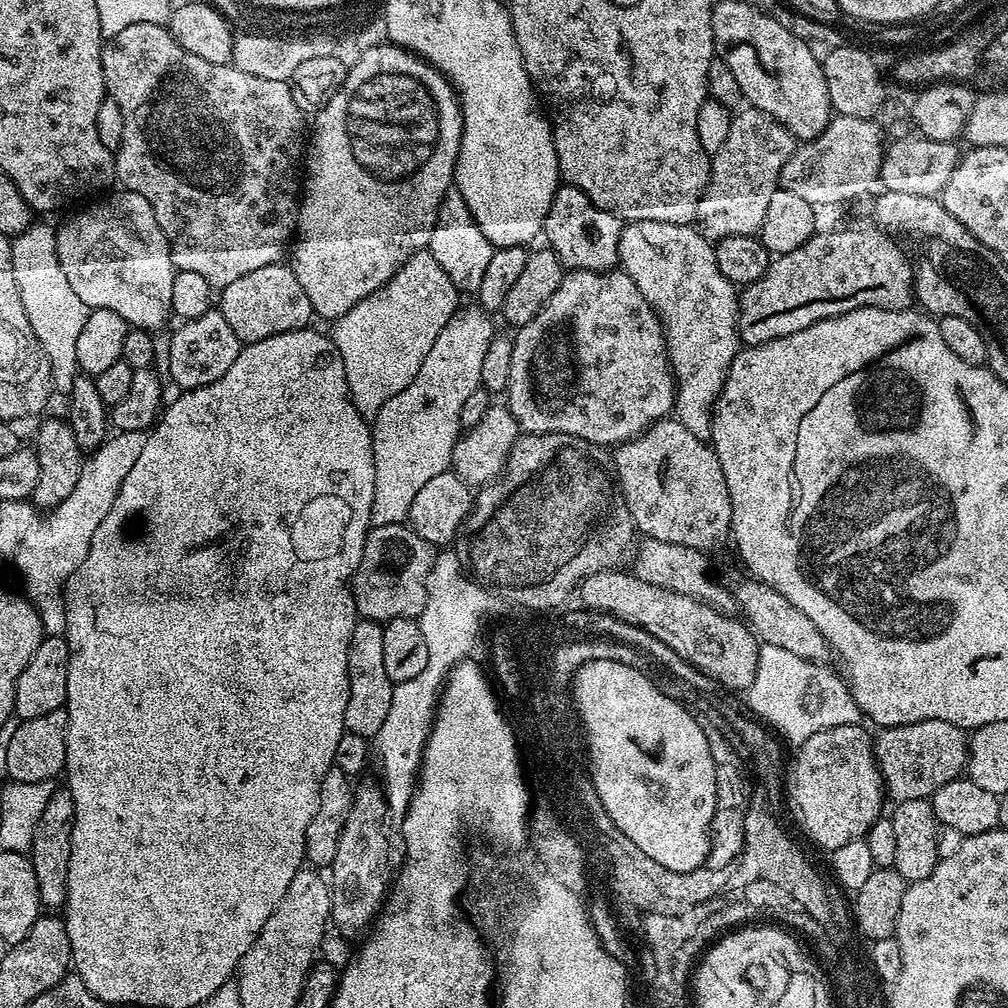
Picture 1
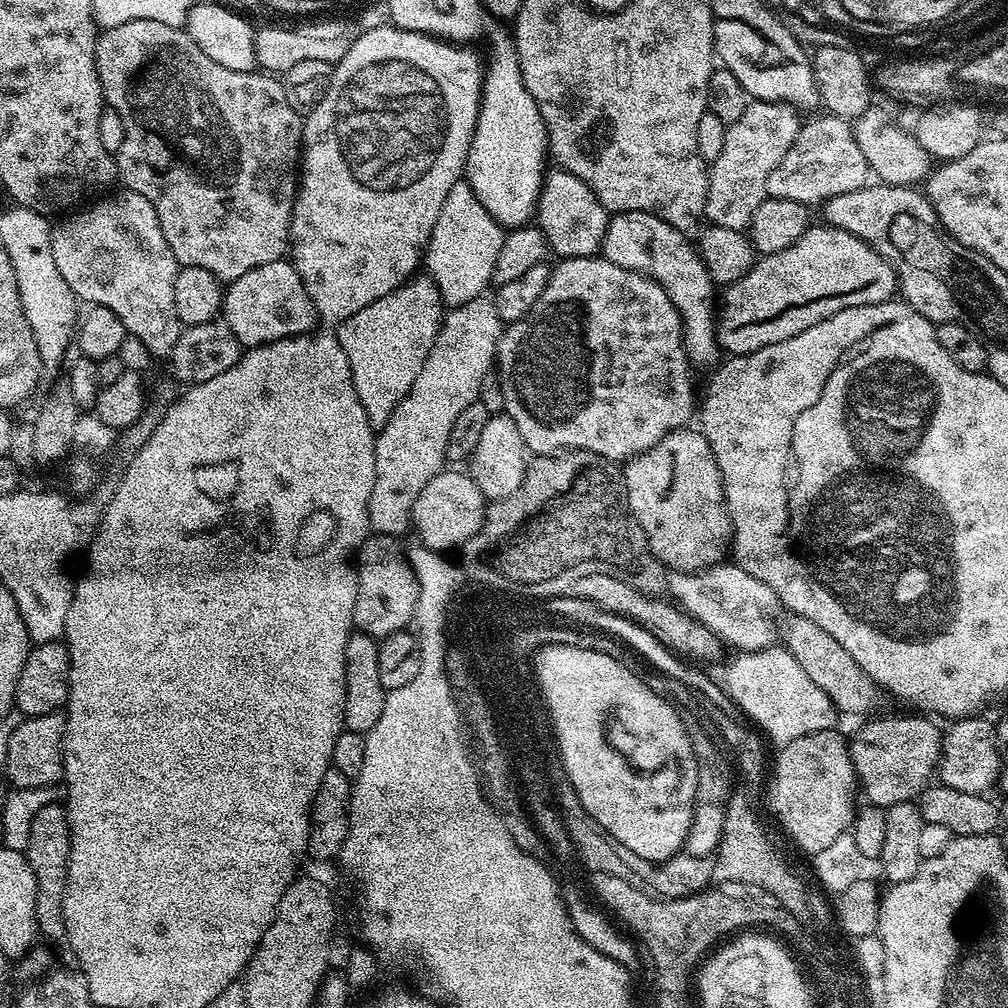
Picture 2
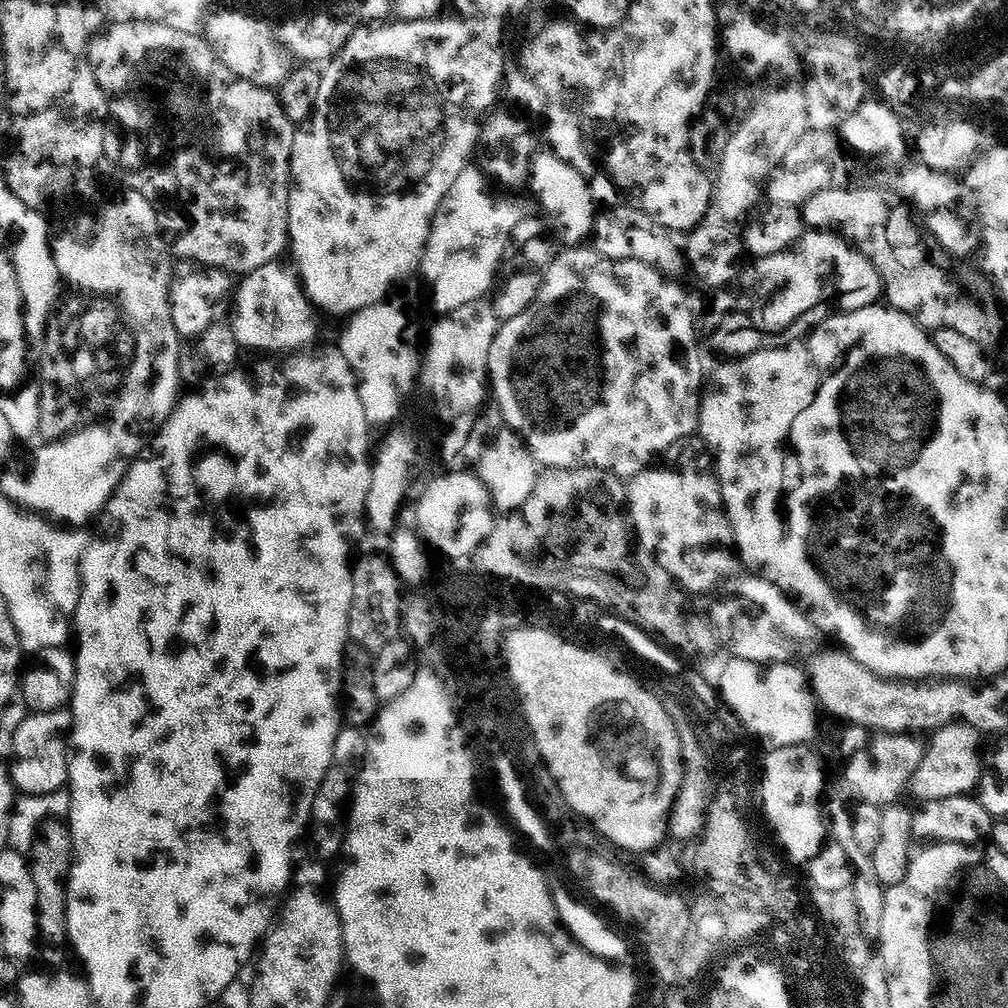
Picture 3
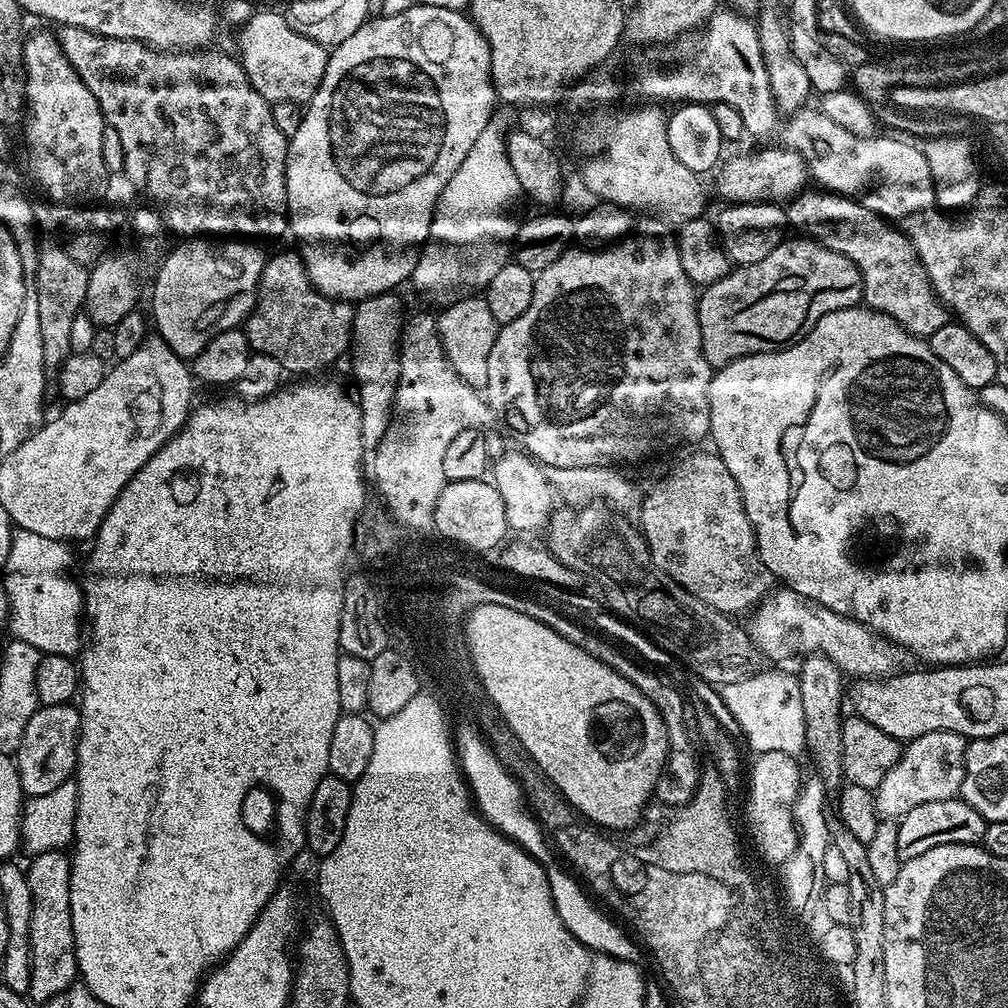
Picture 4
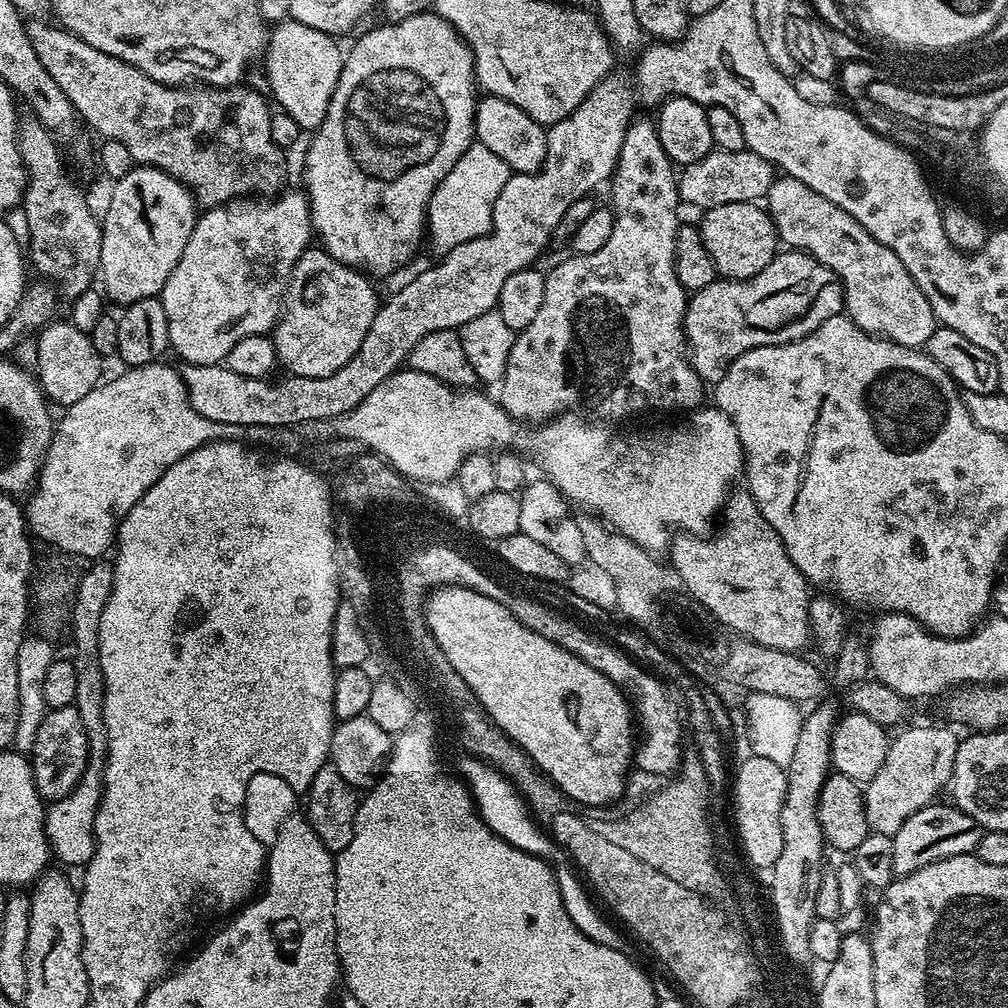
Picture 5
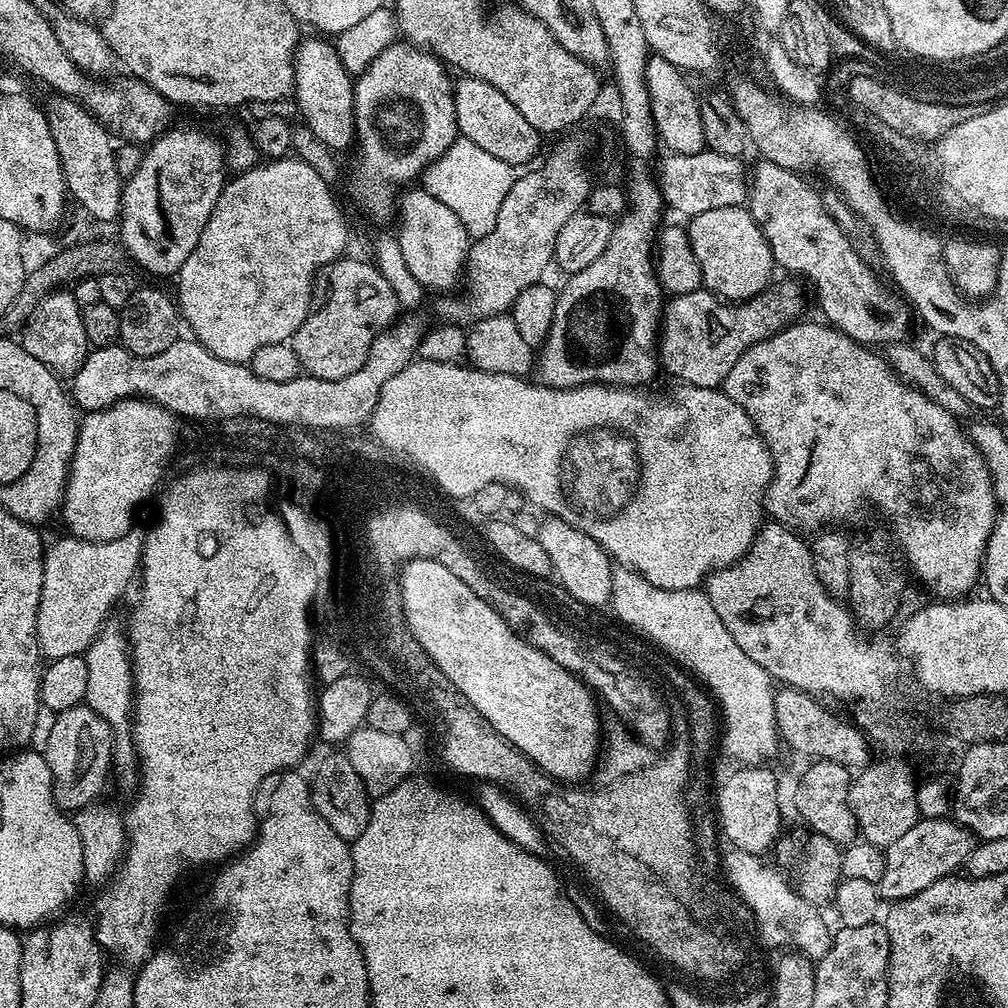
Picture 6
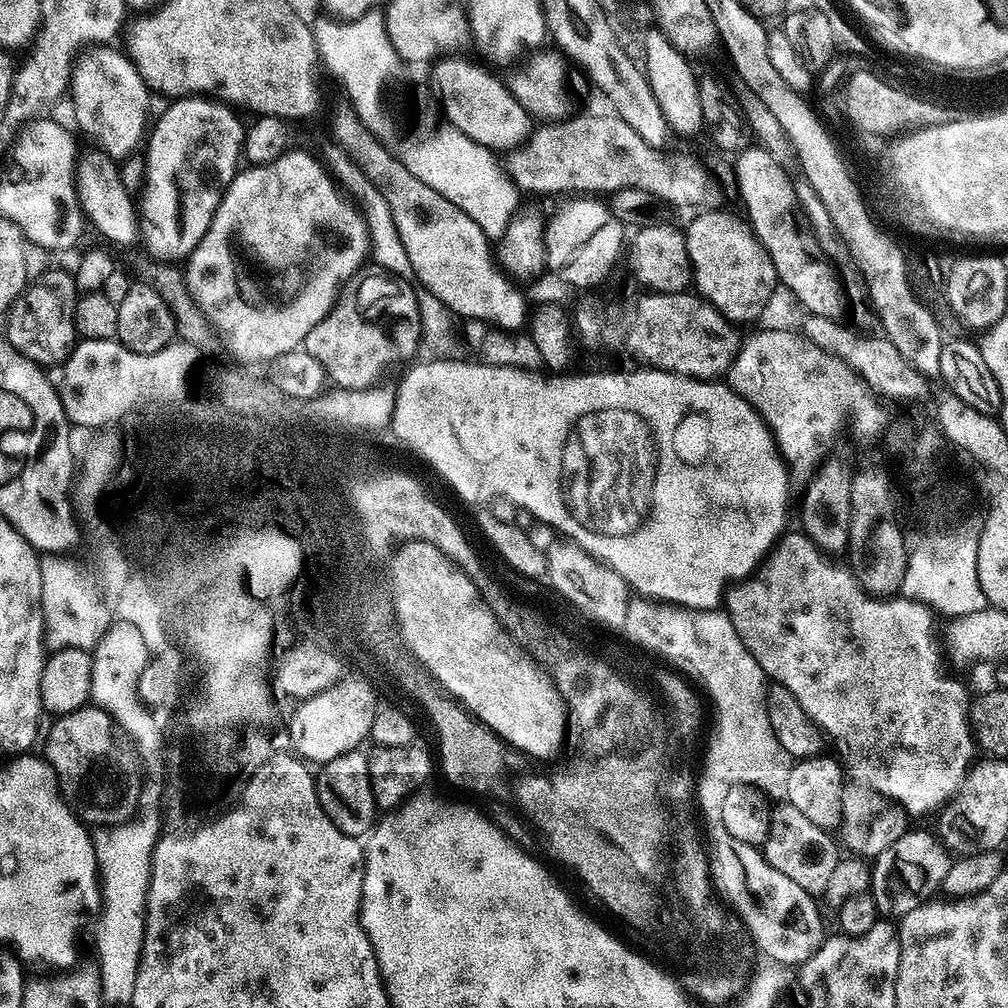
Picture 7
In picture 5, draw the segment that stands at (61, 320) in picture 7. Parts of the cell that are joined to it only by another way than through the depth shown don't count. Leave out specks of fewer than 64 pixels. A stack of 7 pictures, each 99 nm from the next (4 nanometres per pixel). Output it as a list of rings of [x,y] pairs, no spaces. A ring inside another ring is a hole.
[[[52,322],[43,329],[34,340],[34,367],[45,396],[53,405],[60,404],[61,409],[74,406],[78,398],[86,398],[90,390],[101,383],[104,372],[101,357],[96,355],[89,333],[79,332],[71,322],[56,324]]]

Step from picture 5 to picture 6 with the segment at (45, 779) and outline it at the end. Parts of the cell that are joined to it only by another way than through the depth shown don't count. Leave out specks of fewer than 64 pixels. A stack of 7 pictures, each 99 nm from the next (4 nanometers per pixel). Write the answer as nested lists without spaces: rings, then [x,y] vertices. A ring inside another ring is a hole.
[[[85,703],[57,715],[50,738],[46,742],[46,750],[42,755],[50,766],[52,793],[56,805],[61,810],[69,810],[68,808],[79,810],[89,807],[96,800],[92,792],[99,797],[105,791],[100,787],[100,780],[76,780],[76,776],[80,776],[80,772],[88,768],[88,748],[92,748],[92,744],[96,744],[96,740],[104,736],[104,727],[107,725],[109,723],[88,708]]]

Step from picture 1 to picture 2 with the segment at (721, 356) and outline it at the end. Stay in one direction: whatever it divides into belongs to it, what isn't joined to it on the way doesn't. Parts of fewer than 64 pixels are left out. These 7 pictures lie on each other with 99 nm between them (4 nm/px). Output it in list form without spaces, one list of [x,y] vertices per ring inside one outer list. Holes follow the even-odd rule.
[[[617,212],[611,217],[606,226],[604,235],[603,259],[614,262],[631,272],[641,272],[650,277],[674,302],[674,306],[680,315],[680,324],[684,328],[684,349],[688,355],[689,365],[717,363],[716,352],[716,321],[718,319],[718,288],[712,283],[710,274],[702,262],[697,245],[687,240],[681,229],[670,226],[662,218],[658,218],[649,212]]]

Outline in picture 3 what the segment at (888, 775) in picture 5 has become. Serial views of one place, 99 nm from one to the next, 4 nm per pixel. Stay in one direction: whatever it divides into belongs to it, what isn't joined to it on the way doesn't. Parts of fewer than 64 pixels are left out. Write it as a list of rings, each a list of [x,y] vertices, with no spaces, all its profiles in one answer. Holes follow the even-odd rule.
[[[947,724],[935,729],[924,744],[922,762],[908,779],[907,787],[917,796],[917,801],[937,800],[971,793],[979,785],[982,756],[976,747],[982,740],[981,733],[968,724]]]

